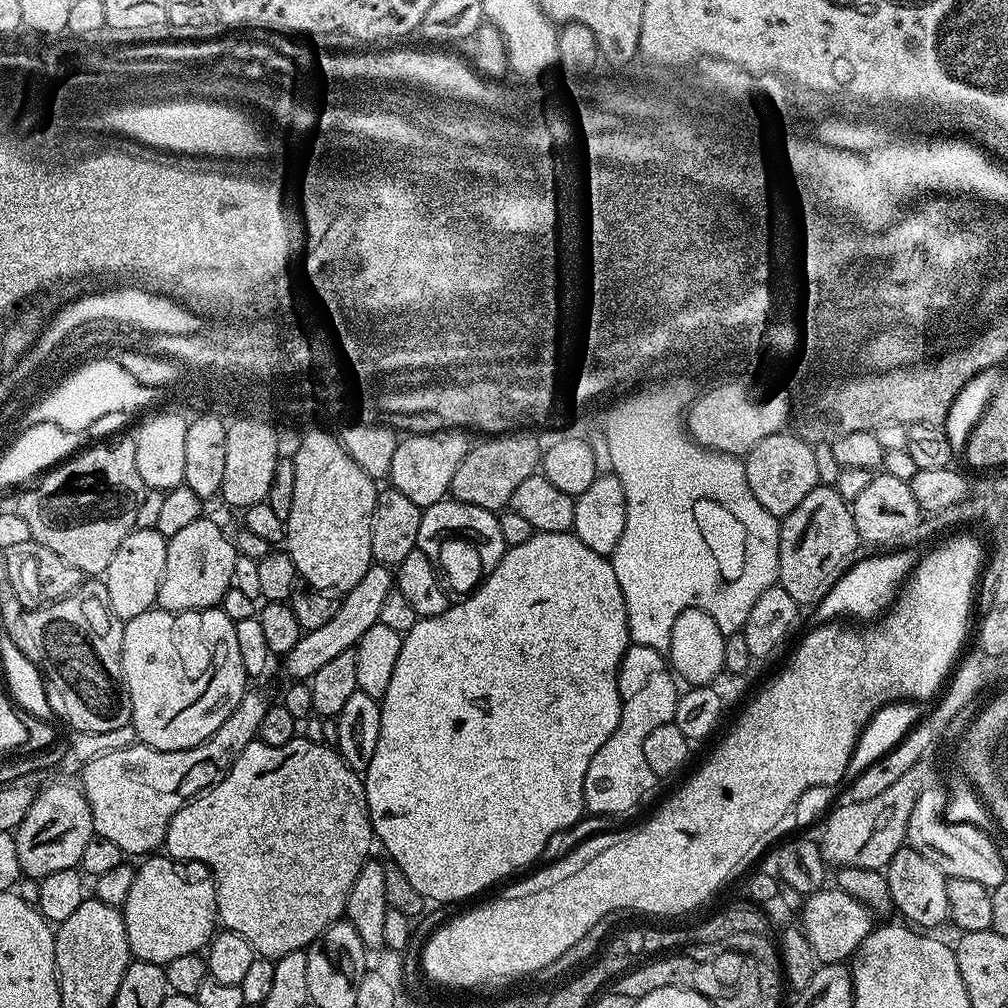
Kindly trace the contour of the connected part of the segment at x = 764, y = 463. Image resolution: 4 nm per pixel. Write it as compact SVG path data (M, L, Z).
M791 431L775 432L758 446L754 446L746 454L744 460L744 469L746 470L746 482L750 482L750 490L754 490L754 498L770 510L778 518L783 518L810 494L820 484L817 463L814 462L814 448L808 441L803 440L799 434L793 434Z

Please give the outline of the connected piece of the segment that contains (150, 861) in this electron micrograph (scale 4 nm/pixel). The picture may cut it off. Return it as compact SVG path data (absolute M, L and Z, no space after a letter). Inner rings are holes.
M167 854L149 855L141 864L122 909L129 953L138 960L166 965L182 954L207 949L218 928L212 871L205 864L181 867Z

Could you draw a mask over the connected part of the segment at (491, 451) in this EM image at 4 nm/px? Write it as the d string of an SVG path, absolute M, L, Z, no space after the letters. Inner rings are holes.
M516 430L511 434L493 435L491 438L484 438L480 445L469 447L466 458L454 470L454 478L450 489L450 496L453 500L461 500L470 506L482 506L486 510L499 513L507 509L512 503L514 490L518 490L521 482L526 482L526 478L537 475L542 464L542 444L539 444L529 433L524 430Z

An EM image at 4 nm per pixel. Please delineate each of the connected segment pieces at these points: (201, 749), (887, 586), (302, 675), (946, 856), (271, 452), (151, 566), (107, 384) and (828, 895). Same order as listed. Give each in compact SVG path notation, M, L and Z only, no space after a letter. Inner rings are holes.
M249 690L234 706L230 718L198 746L163 752L139 742L126 749L102 753L83 765L79 783L90 802L93 833L118 846L129 857L147 857L163 845L170 818L189 800L217 784L234 766L238 754L257 739L262 717L270 707L260 692Z
M902 549L886 550L883 551L886 552L884 554L857 559L831 588L830 593L826 594L826 598L820 600L815 607L817 621L827 623L843 619L842 616L850 616L862 618L861 621L866 622L883 615L891 607L903 584L922 559L921 552L916 549Z
M375 562L371 564L366 570L366 574L362 574L358 586L343 593L334 618L330 618L330 622L326 622L326 626L322 626L318 630L304 632L300 641L294 646L294 650L290 650L283 657L285 674L292 676L290 678L293 681L311 681L312 675L318 670L322 670L322 666L326 666L326 662L338 658L338 654L353 651L357 642L362 638L362 634L366 634L366 630L370 630L370 626L380 622L382 601L386 598L386 594L390 594L393 586L393 569L386 564Z
M936 788L932 792L932 804L917 802L910 814L907 847L913 848L922 858L932 862L942 874L954 880L967 878L970 882L982 882L989 890L997 888L1005 880L1004 860L996 849L996 844L987 835L985 829L949 824L944 818L945 789Z
M236 418L228 424L226 467L218 496L232 508L243 510L255 504L263 504L268 499L276 464L282 458L280 440L271 427L274 428L267 419Z
M133 528L132 533L122 538L122 546L114 550L114 558L110 558L110 566L102 574L104 580L103 595L108 607L117 620L128 621L138 614L150 611L156 604L156 595L162 582L162 574L166 570L166 550L168 537L162 535L157 528Z
M97 357L81 363L65 375L52 389L49 389L23 415L25 427L30 425L56 425L64 430L83 433L94 422L106 417L119 415L120 369L124 364L116 363L108 357Z
M825 886L807 897L798 919L801 920L799 923L802 925L802 931L821 965L847 961L858 950L861 942L872 933L874 927L873 913L863 904L859 904L853 896L841 892L835 886Z

